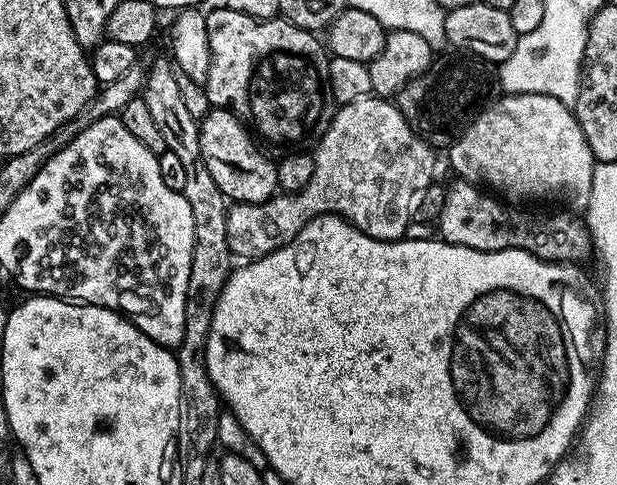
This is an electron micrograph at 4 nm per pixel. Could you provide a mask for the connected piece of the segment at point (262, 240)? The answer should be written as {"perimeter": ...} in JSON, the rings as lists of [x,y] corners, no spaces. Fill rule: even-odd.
{"perimeter":[[[369,95],[362,99],[354,99],[354,103],[346,103],[339,106],[332,114],[332,122],[323,130],[324,138],[316,145],[314,156],[316,158],[316,166],[314,167],[314,179],[310,179],[310,183],[301,193],[284,193],[270,198],[269,201],[263,201],[260,205],[242,205],[239,203],[233,204],[228,211],[226,219],[226,239],[230,243],[230,251],[240,259],[255,259],[257,257],[265,257],[267,253],[272,253],[276,249],[282,248],[283,245],[289,245],[292,240],[298,235],[298,231],[302,231],[302,227],[308,221],[312,221],[315,217],[327,217],[335,215],[343,217],[355,229],[361,229],[366,235],[370,235],[379,241],[399,241],[404,236],[409,224],[414,220],[412,208],[416,205],[416,200],[427,191],[432,185],[432,168],[436,165],[437,154],[434,152],[433,146],[428,142],[423,141],[416,132],[406,123],[406,119],[401,115],[400,109],[391,100]]]}

